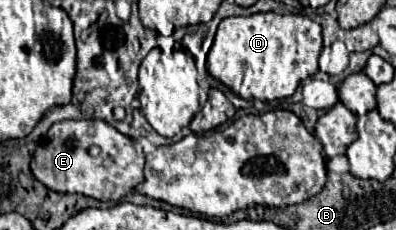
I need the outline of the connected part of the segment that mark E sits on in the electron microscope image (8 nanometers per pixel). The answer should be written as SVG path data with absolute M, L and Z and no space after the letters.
M62 120L40 140L32 158L34 176L56 192L84 194L102 202L112 202L134 192L144 182L144 152L130 136L120 134L102 120Z

